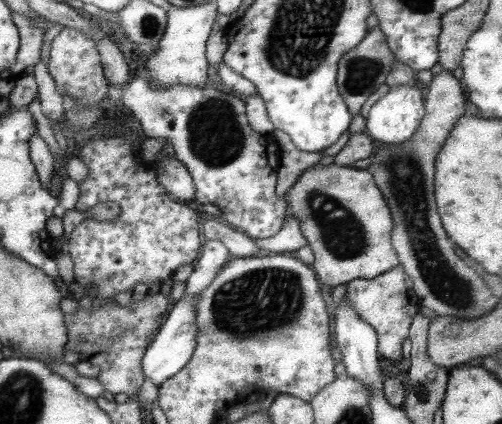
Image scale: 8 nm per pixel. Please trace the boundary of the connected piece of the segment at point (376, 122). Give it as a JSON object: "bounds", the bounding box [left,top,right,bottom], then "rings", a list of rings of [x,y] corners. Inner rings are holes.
{"bounds":[365,85,424,144],"rings":[[[399,85],[390,88],[390,93],[372,106],[369,116],[365,119],[365,133],[374,141],[383,144],[404,144],[414,137],[414,133],[417,133],[424,117],[424,101],[420,87]]]}

